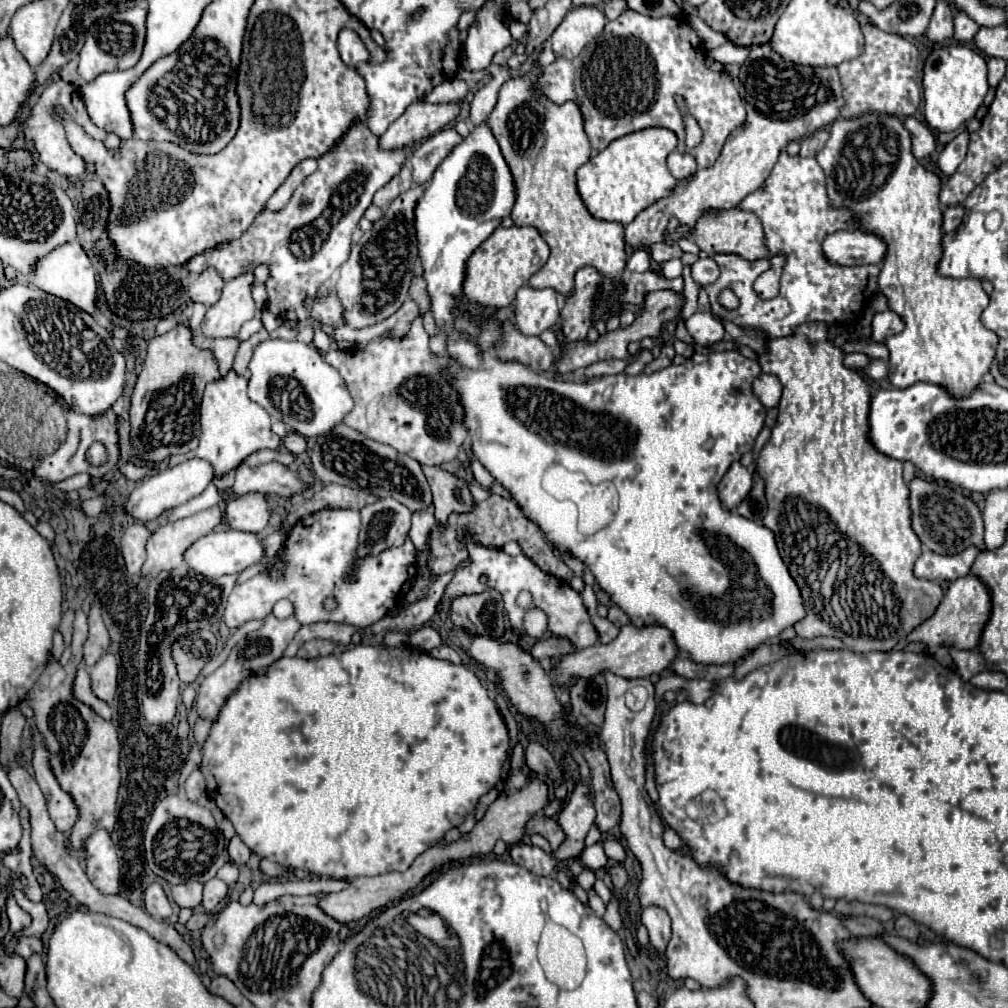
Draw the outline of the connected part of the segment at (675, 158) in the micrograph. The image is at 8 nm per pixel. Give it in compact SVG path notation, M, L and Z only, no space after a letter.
M673 150L667 158L667 166L669 166L669 172L677 178L677 180L683 180L687 176L693 176L697 172L697 162L691 154L681 154L677 150Z

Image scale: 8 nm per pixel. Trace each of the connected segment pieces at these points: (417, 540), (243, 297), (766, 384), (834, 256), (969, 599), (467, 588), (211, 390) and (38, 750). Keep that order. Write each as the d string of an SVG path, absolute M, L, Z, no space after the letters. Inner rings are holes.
M433 506L425 508L423 512L413 512L413 520L411 520L411 530L409 530L409 538L415 544L417 552L419 552L419 562L425 560L427 556L427 546L429 546L429 532L435 526L435 516L433 516Z
M245 272L225 284L219 302L207 310L201 322L205 338L235 338L239 328L255 316L251 282L253 274Z
M759 374L753 382L753 392L761 400L765 408L775 408L781 398L781 384L779 378L773 374Z
M839 230L823 240L823 254L829 262L839 266L879 264L885 258L885 244L881 238L867 232Z
M967 574L959 580L955 580L947 588L945 598L939 604L937 612L909 634L909 642L923 642L927 646L929 654L935 660L939 660L939 664L949 664L949 662L945 662L945 656L947 656L945 644L959 648L959 650L975 650L979 646L983 628L985 628L989 616L991 616L989 588L975 574Z
M461 530L461 544L467 548L469 552L469 566L461 568L455 572L455 576L451 578L451 582L445 586L445 592L437 604L437 612L443 610L443 606L459 596L467 596L467 594L479 594L479 592L485 592L485 590L499 590L501 596L503 596L503 602L505 602L505 610L509 614L509 622L513 628L521 628L521 620L523 620L523 608L517 606L517 594L521 590L529 590L533 594L533 604L535 608L541 608L545 614L547 614L547 630L555 636L565 636L569 638L577 648L587 648L587 646L593 646L599 636L597 636L597 630L593 628L591 620L589 620L589 614L581 602L581 594L577 594L567 582L555 578L555 576L549 576L547 572L543 572L537 564L533 564L533 560L527 560L527 556L509 556L505 554L503 550L499 552L499 548L485 548L481 544L477 544L473 540L473 536L467 532L467 530ZM481 574L487 574L489 576L489 582L487 584L481 584L479 582L479 576Z
M233 370L207 384L203 392L203 402L201 402L201 436L199 436L199 446L193 452L181 454L181 456L171 456L169 466L177 466L187 458L201 458L211 462L215 478L223 476L225 472L237 468L249 454L271 448L277 450L281 444L281 438L273 434L271 430L271 416L253 400L247 396L247 378L237 376Z
M43 744L33 748L31 762L33 762L33 770L35 770L35 780L47 798L47 808L49 808L51 820L55 822L55 826L61 832L71 830L79 818L79 810L77 810L73 798L67 792L63 792L59 782L55 780L55 776L51 772L51 764L49 764L49 752Z

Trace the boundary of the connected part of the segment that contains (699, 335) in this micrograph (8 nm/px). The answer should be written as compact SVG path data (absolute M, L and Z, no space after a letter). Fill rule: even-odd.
M695 312L691 318L687 318L685 324L687 332L701 346L711 346L715 342L721 342L725 336L723 324L717 318L713 318L711 312Z

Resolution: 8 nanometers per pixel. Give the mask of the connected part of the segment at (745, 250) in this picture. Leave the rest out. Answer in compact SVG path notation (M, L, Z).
M731 208L731 210L723 210L723 212L709 210L703 218L699 218L693 240L707 254L737 254L737 256L743 256L743 260L747 260L747 262L755 262L755 260L769 256L769 250L765 246L763 226L761 226L759 218L755 214L743 212L739 208Z

